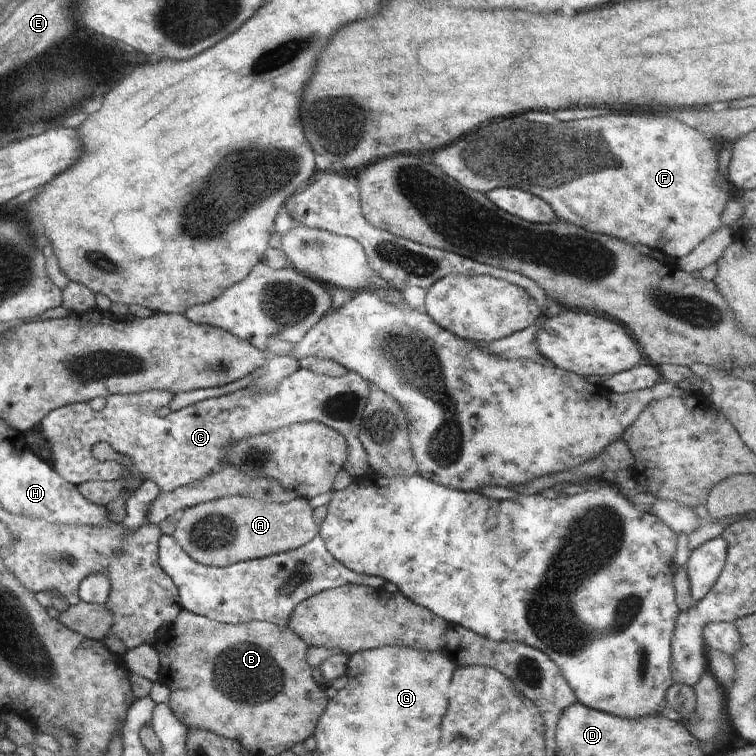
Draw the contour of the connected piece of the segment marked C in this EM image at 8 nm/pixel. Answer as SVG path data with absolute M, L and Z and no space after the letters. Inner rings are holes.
M300 368L285 376L279 382L279 386L275 386L275 389L269 393L253 393L248 389L239 389L199 401L164 417L158 417L144 404L140 404L138 393L116 393L107 398L107 406L100 411L92 409L90 403L76 403L54 409L43 417L39 428L48 442L54 468L60 476L64 477L64 480L73 485L80 485L86 481L115 481L124 479L130 474L140 481L153 480L162 494L166 494L184 485L208 478L222 467L227 451L239 441L282 429L284 426L305 422L325 424L336 429L346 439L349 455L343 469L353 478L358 478L366 475L371 468L366 451L360 442L359 432L363 410L373 389L371 382L352 371L348 371L341 377L329 377ZM96 442L107 442L116 452L125 456L129 463L123 465L118 460L98 461L91 454L91 447Z

